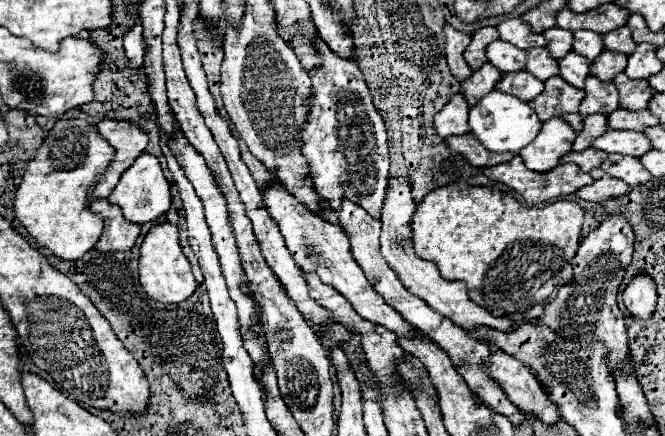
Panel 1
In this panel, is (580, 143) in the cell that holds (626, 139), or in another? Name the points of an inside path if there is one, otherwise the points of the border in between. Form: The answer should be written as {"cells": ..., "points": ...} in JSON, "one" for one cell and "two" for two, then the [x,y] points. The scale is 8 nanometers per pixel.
{"cells":"two","points":[[590,147],[594,138],[601,136],[609,129]]}

